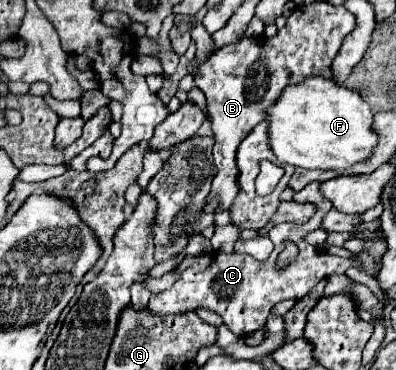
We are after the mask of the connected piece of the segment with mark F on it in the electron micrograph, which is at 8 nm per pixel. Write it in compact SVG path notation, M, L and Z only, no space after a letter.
M306 77L302 83L288 85L284 93L266 109L268 121L268 145L280 163L304 169L348 169L358 161L370 157L372 147L378 143L378 135L372 131L372 111L366 101L352 89L346 89L332 79Z

